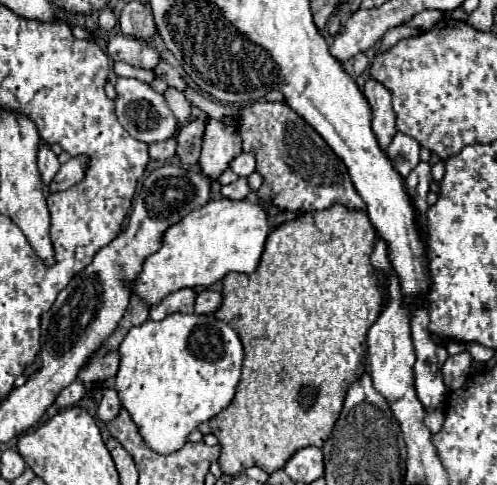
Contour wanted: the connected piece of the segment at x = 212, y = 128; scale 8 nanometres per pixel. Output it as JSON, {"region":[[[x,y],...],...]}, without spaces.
{"region":[[[209,118],[205,124],[203,148],[199,158],[201,170],[209,178],[217,180],[239,152],[241,152],[239,130],[233,124],[225,124],[221,120]]]}

